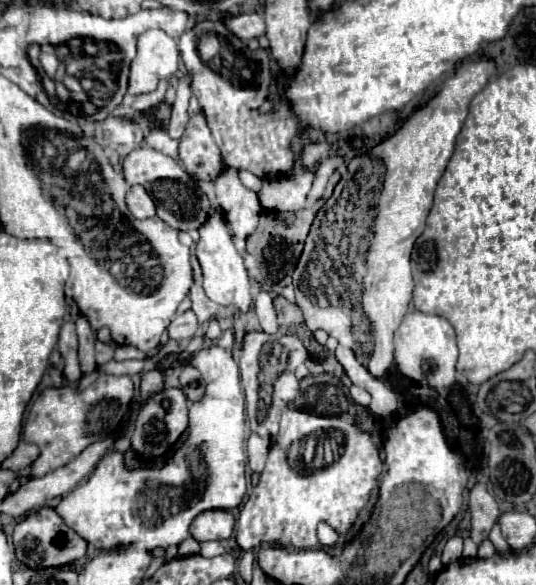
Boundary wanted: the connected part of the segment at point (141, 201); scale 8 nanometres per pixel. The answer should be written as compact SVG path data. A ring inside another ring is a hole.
M129 191L127 207L135 219L149 219L155 215L155 205L145 191Z

